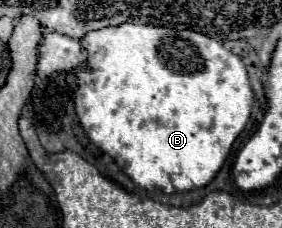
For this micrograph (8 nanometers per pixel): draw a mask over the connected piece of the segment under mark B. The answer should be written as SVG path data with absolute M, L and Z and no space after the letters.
M124 23L118 27L106 27L100 31L90 31L84 35L84 39L80 41L90 59L90 71L82 71L76 69L76 77L78 77L78 93L76 93L76 115L86 131L86 135L90 137L90 141L100 147L104 153L108 153L118 167L142 189L152 189L152 187L160 187L166 193L182 193L182 191L190 191L190 189L198 189L204 187L212 181L212 177L220 171L220 167L224 165L232 143L236 141L236 137L242 133L242 129L246 127L250 113L252 113L252 105L254 105L254 91L250 85L250 77L248 71L242 63L242 59L238 55L234 55L232 51L228 51L222 43L218 43L216 39L184 29L184 31L176 31L172 27L150 27L150 25L132 25L132 23Z

